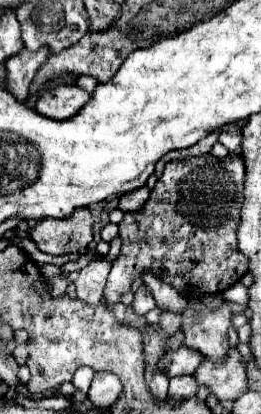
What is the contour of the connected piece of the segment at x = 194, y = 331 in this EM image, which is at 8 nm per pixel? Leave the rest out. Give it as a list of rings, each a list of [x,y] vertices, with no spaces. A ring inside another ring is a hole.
[[[191,300],[183,310],[185,346],[199,350],[211,360],[223,360],[229,350],[227,328],[231,324],[231,308],[223,302],[219,308],[209,308],[201,300]]]

